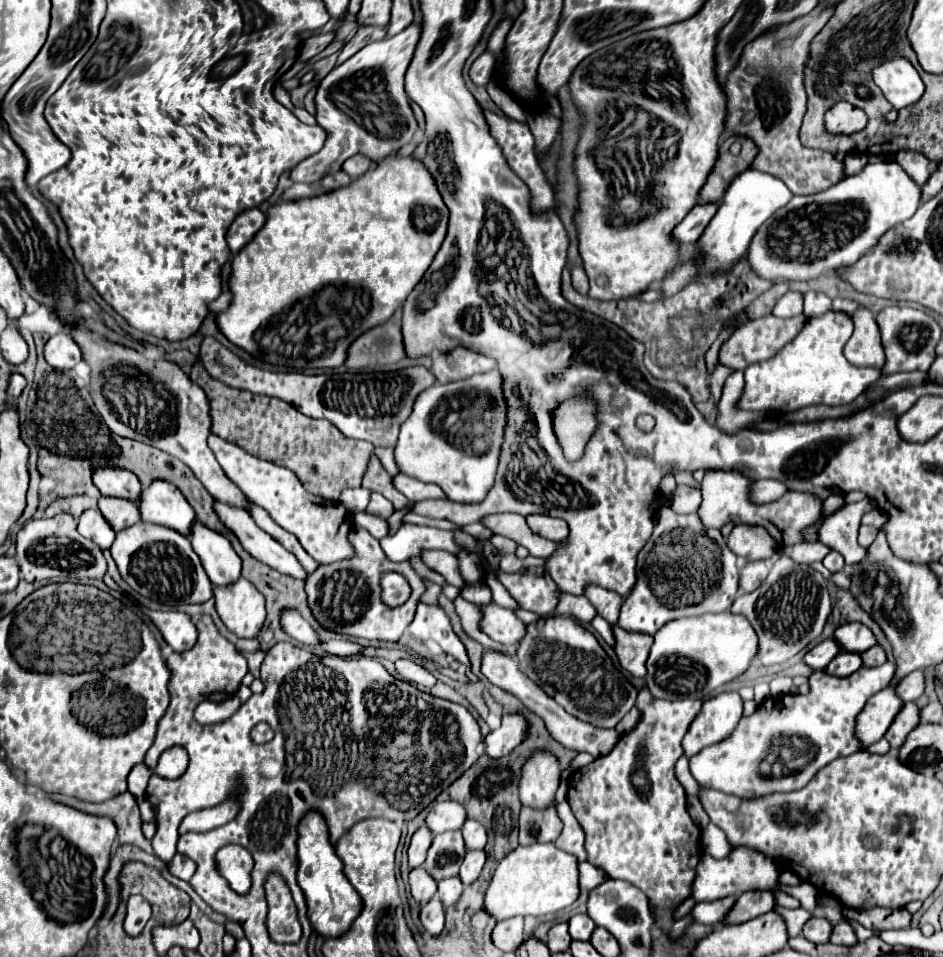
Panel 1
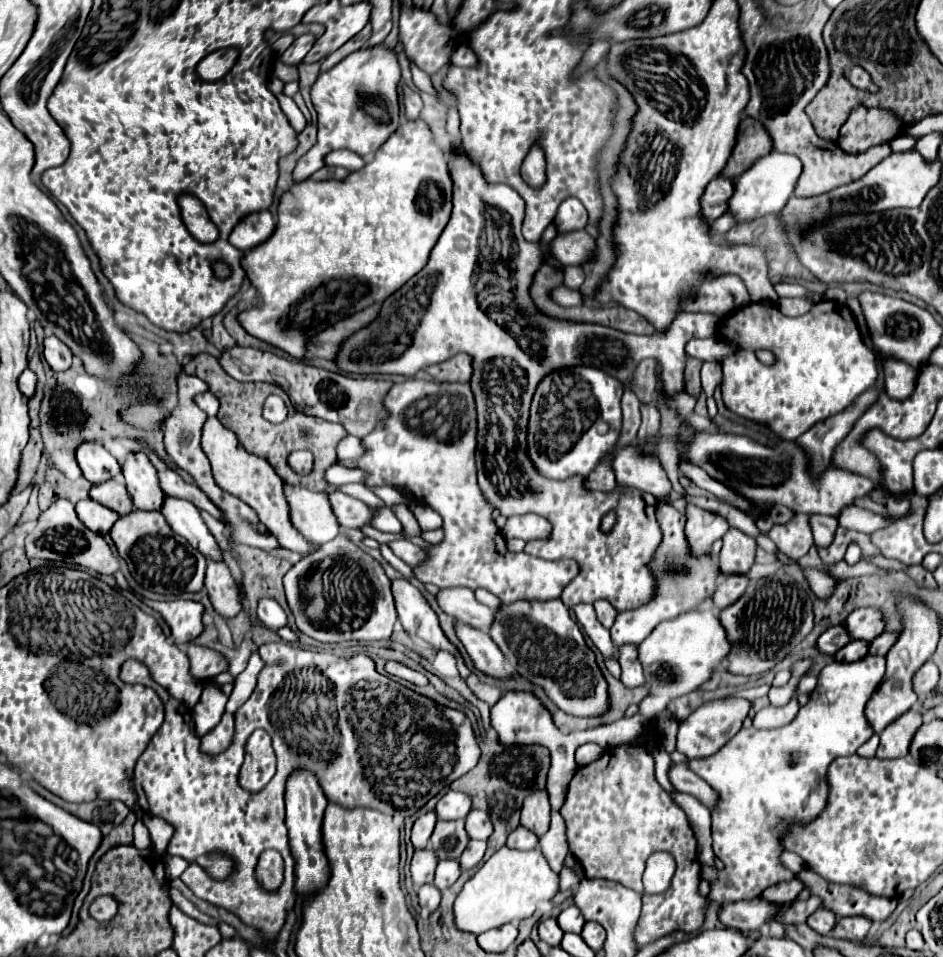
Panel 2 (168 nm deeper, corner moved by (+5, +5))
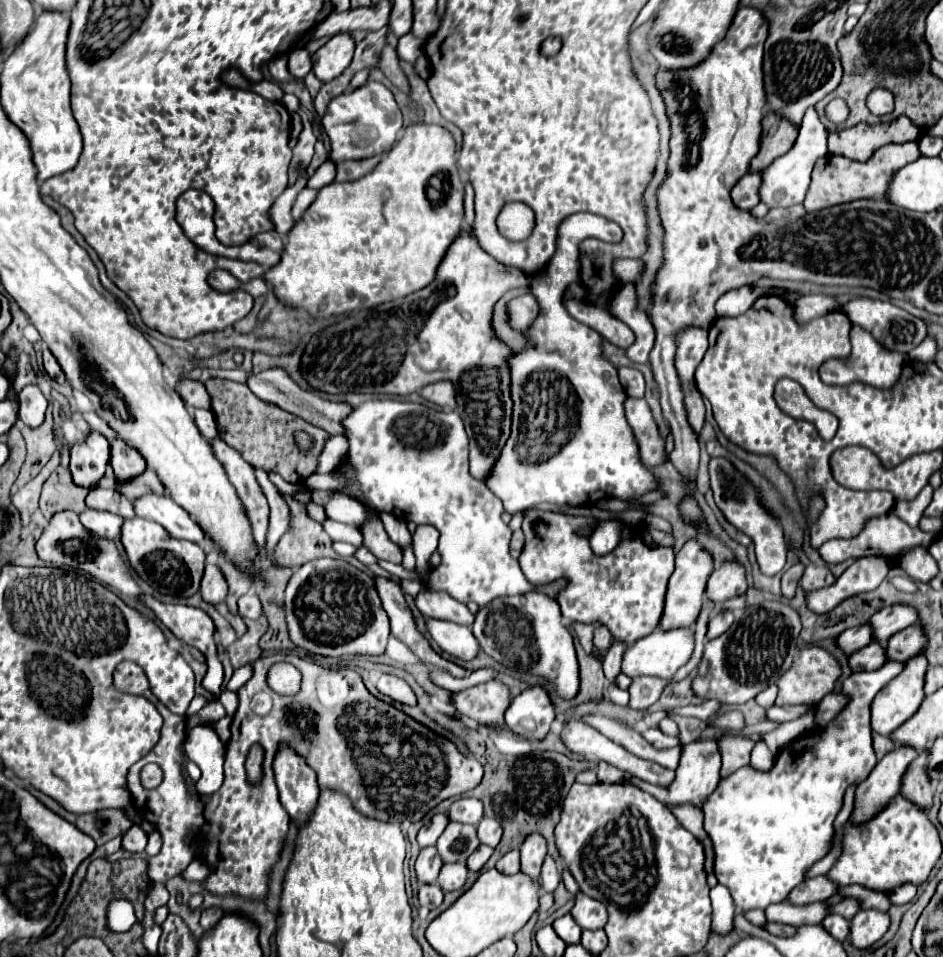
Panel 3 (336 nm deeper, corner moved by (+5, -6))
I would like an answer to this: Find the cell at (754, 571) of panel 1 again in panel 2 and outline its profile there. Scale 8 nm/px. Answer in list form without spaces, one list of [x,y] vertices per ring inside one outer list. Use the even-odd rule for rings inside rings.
[[[722,576],[718,580],[718,586],[712,594],[712,600],[714,600],[714,606],[718,610],[724,610],[726,606],[734,604],[746,590],[748,586],[748,578],[746,576]]]

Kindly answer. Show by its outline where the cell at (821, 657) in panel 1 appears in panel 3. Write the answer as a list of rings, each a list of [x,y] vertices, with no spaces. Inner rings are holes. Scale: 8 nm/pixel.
[[[860,625],[860,627],[846,629],[846,631],[836,639],[836,645],[838,645],[846,655],[852,655],[856,649],[868,645],[870,641],[872,641],[872,629],[870,629],[870,625]]]

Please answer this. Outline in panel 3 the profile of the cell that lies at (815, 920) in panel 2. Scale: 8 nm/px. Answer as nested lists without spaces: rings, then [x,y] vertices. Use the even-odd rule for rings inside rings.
[[[828,915],[822,921],[824,929],[828,929],[828,933],[832,933],[832,937],[836,937],[836,941],[844,941],[848,937],[848,921],[840,915]]]

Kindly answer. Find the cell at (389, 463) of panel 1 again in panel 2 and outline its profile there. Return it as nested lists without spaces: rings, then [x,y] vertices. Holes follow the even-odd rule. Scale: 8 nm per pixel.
[[[350,434],[338,444],[338,458],[358,458],[362,452],[364,448],[360,446],[360,440]]]

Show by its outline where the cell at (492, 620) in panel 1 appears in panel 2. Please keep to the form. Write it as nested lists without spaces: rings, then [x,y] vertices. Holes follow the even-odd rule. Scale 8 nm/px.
[[[444,588],[436,594],[436,602],[438,606],[448,614],[452,616],[454,620],[458,622],[464,622],[472,628],[478,628],[478,630],[488,630],[488,622],[492,622],[492,608],[480,604],[476,598],[474,598],[474,592],[468,590],[468,588]]]

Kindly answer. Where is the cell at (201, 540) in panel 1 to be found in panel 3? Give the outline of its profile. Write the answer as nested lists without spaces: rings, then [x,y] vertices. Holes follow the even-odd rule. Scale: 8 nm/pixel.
[[[162,495],[140,497],[134,503],[134,511],[138,517],[160,523],[174,539],[186,539],[196,545],[204,541],[204,531],[200,529],[200,525],[196,525],[190,513],[186,509],[180,509],[180,505],[176,505],[170,497]]]

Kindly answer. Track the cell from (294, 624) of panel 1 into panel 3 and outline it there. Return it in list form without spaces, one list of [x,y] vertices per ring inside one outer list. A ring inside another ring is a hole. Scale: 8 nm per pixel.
[[[254,593],[242,595],[240,601],[238,601],[238,613],[240,613],[240,617],[248,617],[248,619],[254,619],[254,621],[260,619],[260,615],[262,615],[260,599]]]

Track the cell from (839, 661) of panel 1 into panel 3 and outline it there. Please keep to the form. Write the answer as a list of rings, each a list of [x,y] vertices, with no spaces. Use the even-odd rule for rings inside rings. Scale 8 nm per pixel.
[[[870,643],[848,657],[848,665],[852,671],[876,671],[884,665],[884,661],[886,661],[884,643]]]

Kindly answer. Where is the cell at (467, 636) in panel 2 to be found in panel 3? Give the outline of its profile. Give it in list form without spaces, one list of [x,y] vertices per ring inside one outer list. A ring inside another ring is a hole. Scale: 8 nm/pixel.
[[[430,619],[428,633],[446,653],[450,653],[462,661],[472,661],[474,657],[478,657],[478,651],[480,651],[478,641],[472,635],[472,631],[464,625]]]

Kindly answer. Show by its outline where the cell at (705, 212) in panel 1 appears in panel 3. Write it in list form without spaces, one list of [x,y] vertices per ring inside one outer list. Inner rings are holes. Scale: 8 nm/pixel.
[[[746,173],[730,191],[732,203],[736,203],[738,209],[750,211],[754,205],[758,205],[758,187],[760,173]]]

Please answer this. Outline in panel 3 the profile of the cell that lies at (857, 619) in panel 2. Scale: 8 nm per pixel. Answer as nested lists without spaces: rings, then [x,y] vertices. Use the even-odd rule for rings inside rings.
[[[890,605],[890,607],[884,607],[878,613],[874,613],[868,623],[872,625],[874,641],[882,643],[882,641],[888,641],[888,637],[892,637],[894,633],[914,625],[916,619],[918,619],[918,615],[912,607]]]

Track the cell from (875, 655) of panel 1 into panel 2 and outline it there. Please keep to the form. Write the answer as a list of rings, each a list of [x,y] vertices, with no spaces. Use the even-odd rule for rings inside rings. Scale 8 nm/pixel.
[[[884,632],[884,634],[880,634],[878,638],[874,638],[870,642],[870,654],[886,656],[896,640],[898,640],[898,632]]]

